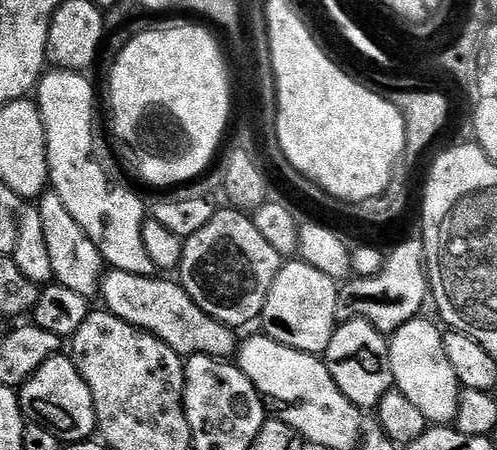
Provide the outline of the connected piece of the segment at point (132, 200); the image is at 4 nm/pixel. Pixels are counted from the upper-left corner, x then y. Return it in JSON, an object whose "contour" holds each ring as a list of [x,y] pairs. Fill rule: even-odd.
{"contour":[[[50,70],[38,81],[36,103],[46,131],[49,187],[64,202],[68,214],[76,218],[80,230],[88,234],[111,269],[154,276],[156,269],[152,258],[148,258],[148,250],[144,250],[142,237],[148,208],[132,189],[113,184],[94,157],[94,88],[88,77],[80,72]]]}

